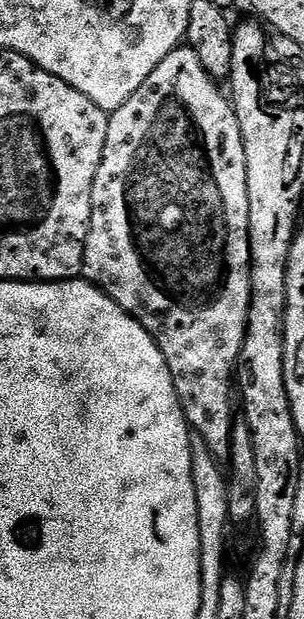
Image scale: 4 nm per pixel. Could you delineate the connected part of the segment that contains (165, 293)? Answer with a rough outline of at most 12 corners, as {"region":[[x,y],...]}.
{"region":[[183,44],[109,117],[82,277],[230,459],[251,303],[232,99]]}

